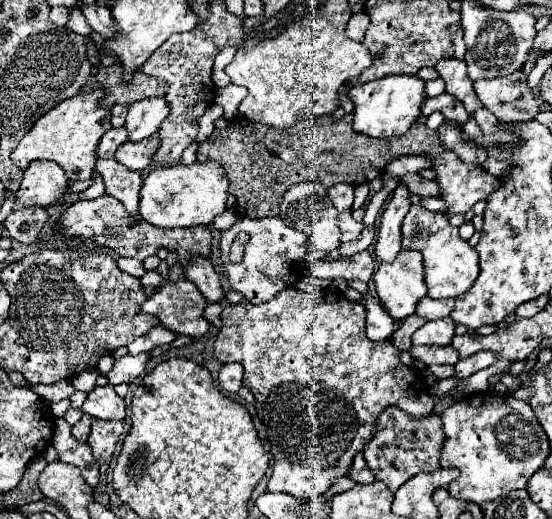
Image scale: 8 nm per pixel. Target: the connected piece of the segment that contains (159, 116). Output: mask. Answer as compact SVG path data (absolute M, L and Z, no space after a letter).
M150 98L150 100L140 100L130 104L126 114L126 124L124 124L124 128L128 130L128 140L140 142L142 138L152 136L160 128L168 112L170 108L164 98Z

